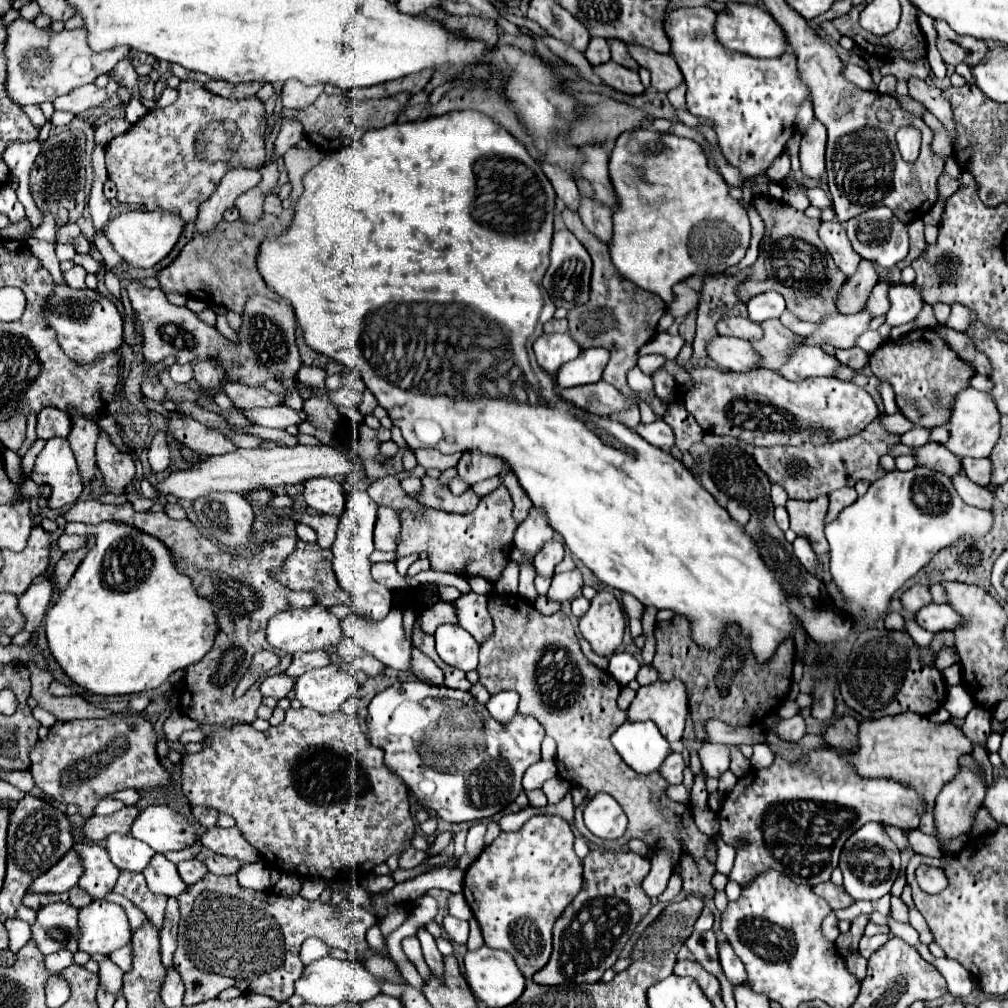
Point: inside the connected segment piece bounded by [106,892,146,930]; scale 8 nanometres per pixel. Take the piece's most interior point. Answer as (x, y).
(135, 915)

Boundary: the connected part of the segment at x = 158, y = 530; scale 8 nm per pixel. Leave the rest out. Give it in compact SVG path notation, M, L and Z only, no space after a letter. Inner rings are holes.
M100 500L76 502L68 512L66 518L70 522L84 522L84 524L100 524L102 520L118 520L134 524L142 528L142 532L158 536L166 546L174 552L178 560L178 568L188 572L198 586L198 592L214 602L214 612L218 616L218 640L208 656L204 656L198 664L186 668L184 690L180 694L180 710L200 724L226 724L226 722L240 722L252 724L256 720L256 710L262 704L260 684L254 684L248 694L242 698L234 698L234 690L240 678L250 668L252 656L258 650L274 650L266 640L266 624L268 620L290 608L308 608L316 602L316 594L312 590L294 592L280 582L276 582L268 570L278 568L282 560L296 548L298 536L280 536L274 542L264 542L250 550L250 554L230 554L218 548L210 538L206 538L190 520L172 520L164 512L136 512L132 504L112 506Z

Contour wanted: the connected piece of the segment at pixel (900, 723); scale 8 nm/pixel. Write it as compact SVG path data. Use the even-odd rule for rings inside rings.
M906 712L906 714L886 716L886 718L878 718L878 720L864 720L860 724L860 730L858 730L858 750L852 752L852 754L846 754L846 752L838 752L838 754L844 754L844 758L848 758L854 764L854 768L858 770L860 776L866 776L866 778L894 778L902 784L912 784L912 788L916 788L916 792L920 792L920 796L928 804L928 812L926 812L926 816L922 816L922 822L920 822L918 828L924 834L934 836L934 818L932 818L934 800L936 800L938 792L942 790L942 786L948 784L960 772L958 758L964 756L964 754L972 754L972 748L974 748L972 742L962 734L962 730L952 720L936 724L936 722L930 722L928 718L924 718L920 714Z

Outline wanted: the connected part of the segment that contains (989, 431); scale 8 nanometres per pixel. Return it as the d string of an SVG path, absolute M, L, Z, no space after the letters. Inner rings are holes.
M966 388L964 392L960 392L954 402L954 408L952 408L950 440L944 446L960 458L964 458L964 456L986 458L986 456L990 456L992 448L996 446L998 436L1000 436L1000 412L998 412L992 396L988 396L986 392L978 392L974 388Z

